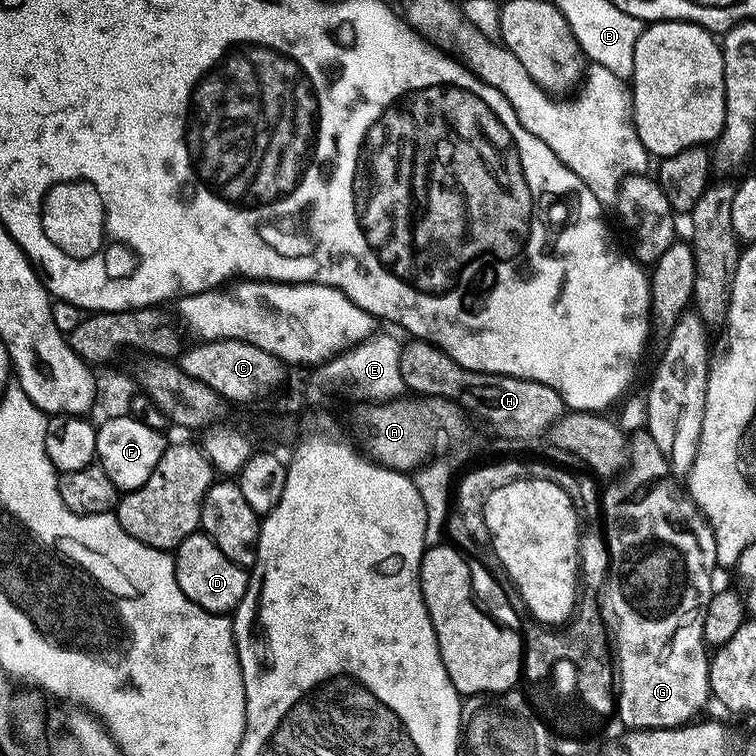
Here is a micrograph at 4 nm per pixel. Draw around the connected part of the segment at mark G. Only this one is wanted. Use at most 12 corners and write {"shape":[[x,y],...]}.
{"shape":[[654,485],[602,496],[618,716],[679,728],[709,660],[652,660],[714,591],[712,527]]}

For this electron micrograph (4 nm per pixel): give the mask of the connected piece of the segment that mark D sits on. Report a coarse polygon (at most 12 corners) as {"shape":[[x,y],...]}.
{"shape":[[202,530],[174,549],[176,581],[207,612],[235,613],[249,573]]}

